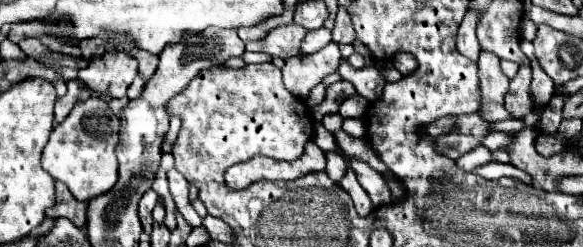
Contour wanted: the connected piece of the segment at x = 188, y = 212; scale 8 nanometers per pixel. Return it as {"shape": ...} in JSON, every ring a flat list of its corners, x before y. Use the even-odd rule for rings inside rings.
{"shape":[[176,169,167,172,169,191,173,197,177,210,184,219,192,226,202,225,203,219,196,213,189,201,190,184]]}

